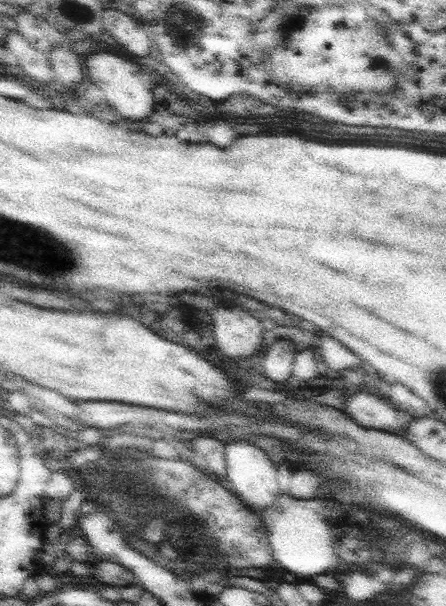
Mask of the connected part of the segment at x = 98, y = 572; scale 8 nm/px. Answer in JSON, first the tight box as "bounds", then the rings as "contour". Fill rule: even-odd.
{"bounds":[70,558,136,586],"contour":[[[96,558],[98,562],[96,564],[88,564],[88,562],[72,562],[70,564],[70,572],[74,576],[90,576],[90,578],[96,578],[100,580],[102,584],[116,584],[116,586],[126,586],[126,584],[134,584],[136,582],[136,576],[132,576],[130,570],[126,570],[124,566],[116,564],[116,562],[102,562],[100,558]]]}

